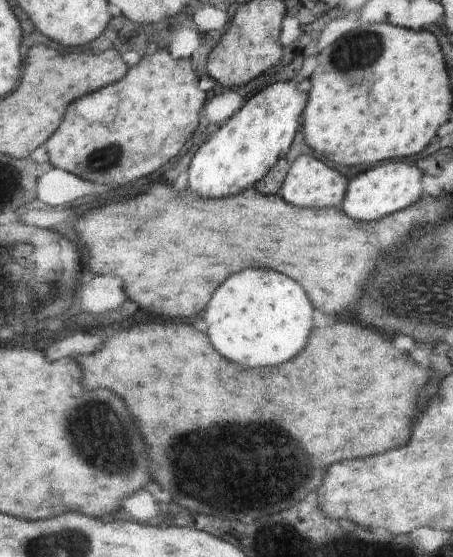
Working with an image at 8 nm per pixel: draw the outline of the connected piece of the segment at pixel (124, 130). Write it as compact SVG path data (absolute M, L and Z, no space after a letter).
M158 49L130 67L122 80L70 102L60 128L44 144L52 166L100 186L124 186L176 158L198 128L200 110L206 102L206 94L198 88L198 78L190 62L191 59L175 59L167 49Z

